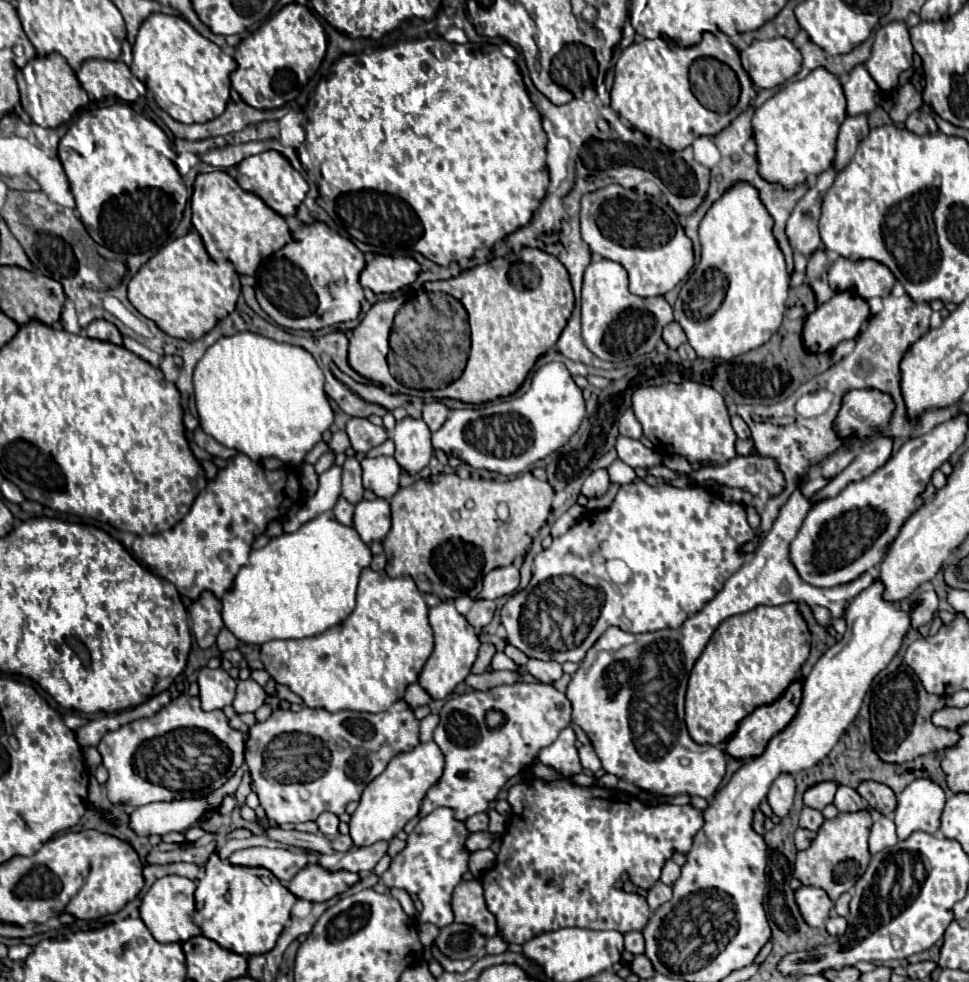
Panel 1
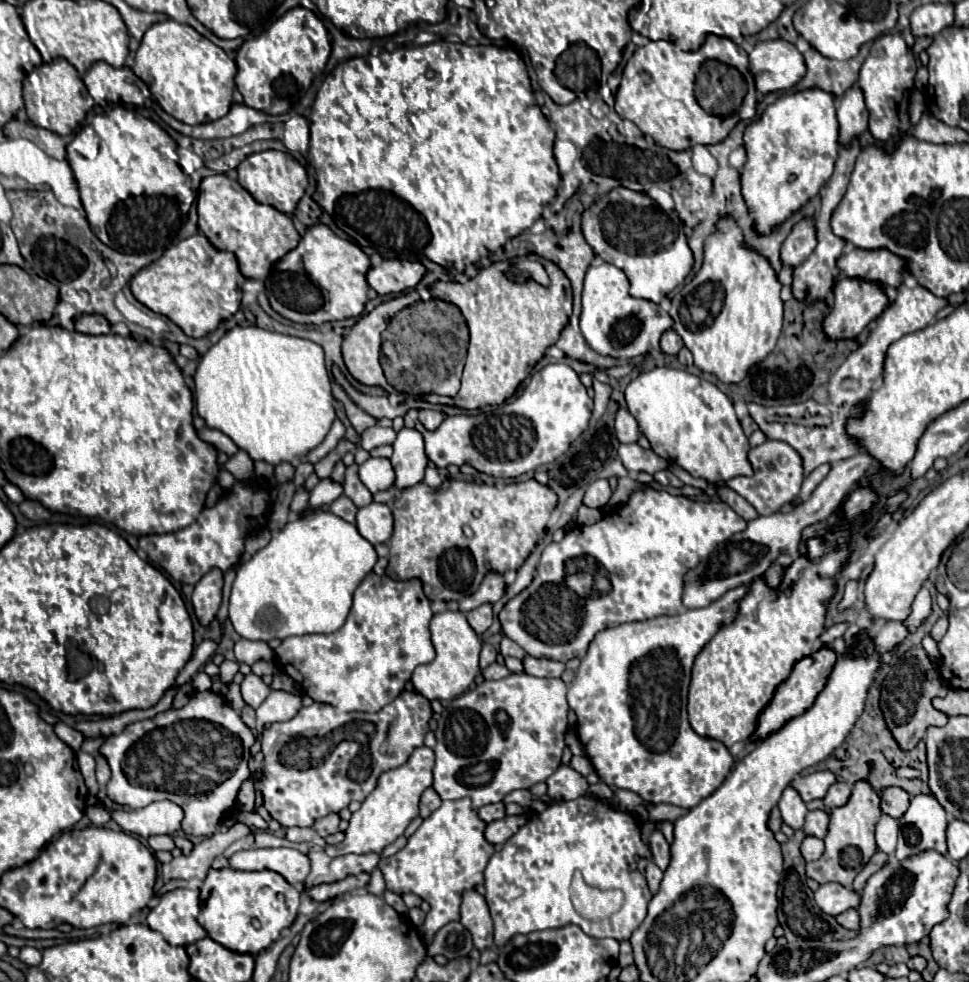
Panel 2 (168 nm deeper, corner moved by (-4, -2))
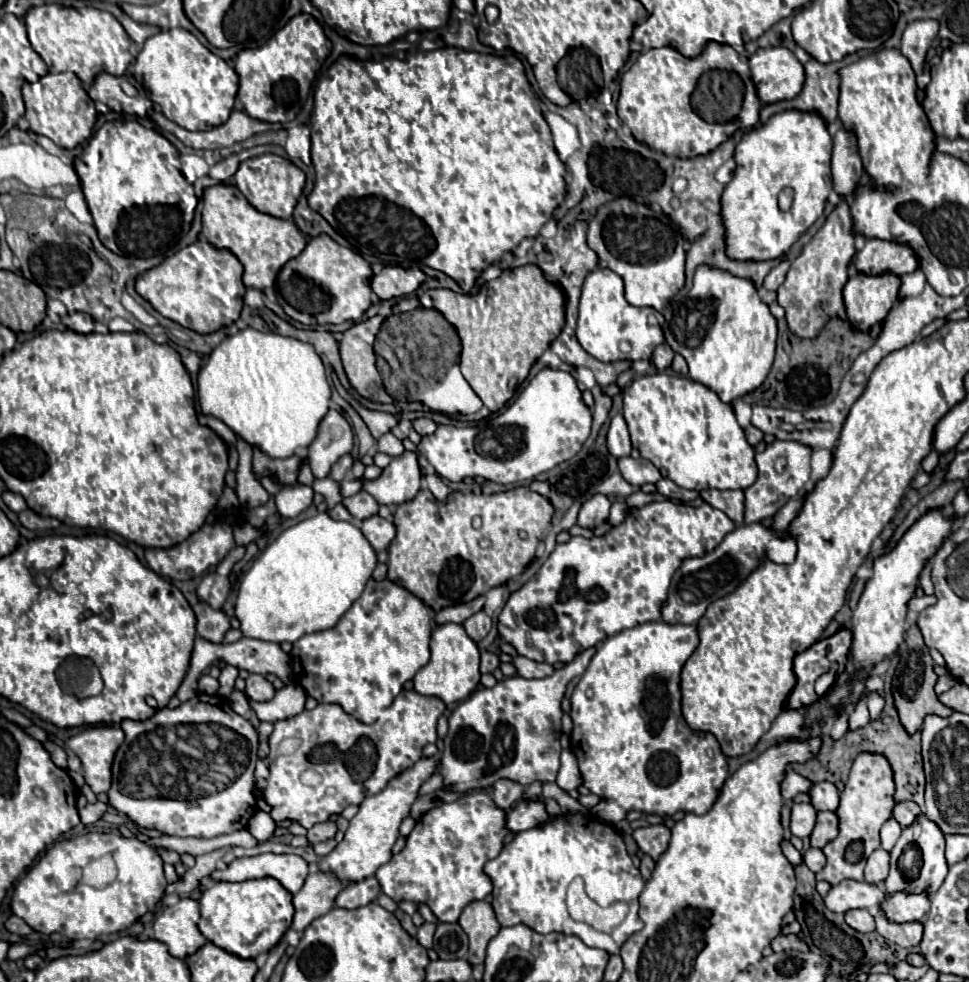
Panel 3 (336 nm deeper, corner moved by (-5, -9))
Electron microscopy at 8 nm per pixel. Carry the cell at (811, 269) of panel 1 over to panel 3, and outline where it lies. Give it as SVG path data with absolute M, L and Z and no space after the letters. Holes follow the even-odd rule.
M838 197L838 205L826 217L824 225L812 237L812 241L802 249L800 257L792 261L792 267L778 287L778 303L786 309L786 321L794 335L816 337L826 321L844 311L842 287L848 279L848 265L856 253L854 235L850 235L850 213L846 197Z

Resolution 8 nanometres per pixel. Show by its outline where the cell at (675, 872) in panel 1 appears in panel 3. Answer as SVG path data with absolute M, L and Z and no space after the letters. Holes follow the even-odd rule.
M650 825L644 829L636 829L634 839L646 855L650 855L654 861L658 861L658 857L668 849L670 831L664 825Z

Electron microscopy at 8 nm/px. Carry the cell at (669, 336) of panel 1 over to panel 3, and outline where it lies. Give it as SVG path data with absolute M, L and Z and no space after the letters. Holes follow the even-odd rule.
M662 343L662 345L658 345L658 347L654 349L652 361L654 361L654 365L658 367L658 371L668 369L668 367L672 365L672 359L674 359L674 351L672 351L672 347L670 347L668 343Z

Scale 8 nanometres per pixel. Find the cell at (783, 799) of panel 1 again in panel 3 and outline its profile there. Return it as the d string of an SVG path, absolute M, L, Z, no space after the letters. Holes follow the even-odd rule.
M792 803L790 811L792 811L792 819L790 819L792 835L800 839L808 837L816 823L816 809L810 803Z

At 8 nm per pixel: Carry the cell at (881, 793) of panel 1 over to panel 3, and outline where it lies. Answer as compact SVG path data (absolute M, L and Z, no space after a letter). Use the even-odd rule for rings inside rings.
M914 801L896 803L896 805L894 805L894 811L892 811L892 817L894 817L902 827L908 827L918 815L920 815L920 807L918 807Z

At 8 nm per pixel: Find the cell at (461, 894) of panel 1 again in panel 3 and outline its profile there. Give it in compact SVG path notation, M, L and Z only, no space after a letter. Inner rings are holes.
M472 901L458 919L460 927L466 931L470 939L468 961L472 965L480 965L486 959L486 947L490 939L494 939L500 931L500 925L494 917L492 905L486 901Z

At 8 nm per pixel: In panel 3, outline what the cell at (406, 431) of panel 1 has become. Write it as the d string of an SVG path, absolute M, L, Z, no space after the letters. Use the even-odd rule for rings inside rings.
M404 451L394 457L382 475L374 481L364 481L362 489L368 491L380 505L400 505L410 501L422 485L422 473L418 455L414 451Z

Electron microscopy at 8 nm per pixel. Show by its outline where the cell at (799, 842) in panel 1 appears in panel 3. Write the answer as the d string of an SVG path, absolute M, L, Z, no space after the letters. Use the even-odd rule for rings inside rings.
M810 847L806 853L804 853L804 863L808 865L808 869L810 871L814 871L814 873L818 873L822 867L824 867L824 863L826 863L826 855L822 853L822 849L814 849L814 847Z

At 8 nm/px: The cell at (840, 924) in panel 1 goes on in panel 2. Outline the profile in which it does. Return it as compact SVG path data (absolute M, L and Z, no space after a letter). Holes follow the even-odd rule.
M849 908L847 912L843 912L843 914L837 916L837 922L839 922L841 926L849 928L849 930L857 930L859 924L861 924L861 918L859 918L859 912L857 912L855 908Z

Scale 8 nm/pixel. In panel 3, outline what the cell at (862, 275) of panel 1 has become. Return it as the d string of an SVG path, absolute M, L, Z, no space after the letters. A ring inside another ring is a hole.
M870 239L866 241L864 249L856 253L854 265L858 271L866 275L904 275L918 269L918 259L910 247L902 247L898 243Z

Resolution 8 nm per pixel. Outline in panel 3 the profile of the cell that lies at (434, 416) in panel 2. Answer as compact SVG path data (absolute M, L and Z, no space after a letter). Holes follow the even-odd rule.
M420 417L420 419L416 419L412 425L414 425L414 429L416 429L418 435L432 435L432 433L436 431L436 427L438 427L438 425L436 425L432 419L428 419L428 417Z

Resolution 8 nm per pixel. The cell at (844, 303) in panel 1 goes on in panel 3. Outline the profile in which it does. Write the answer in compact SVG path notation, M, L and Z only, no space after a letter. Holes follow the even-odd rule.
M862 275L850 277L844 285L846 317L856 331L868 331L872 325L882 323L898 297L900 279L896 275Z

